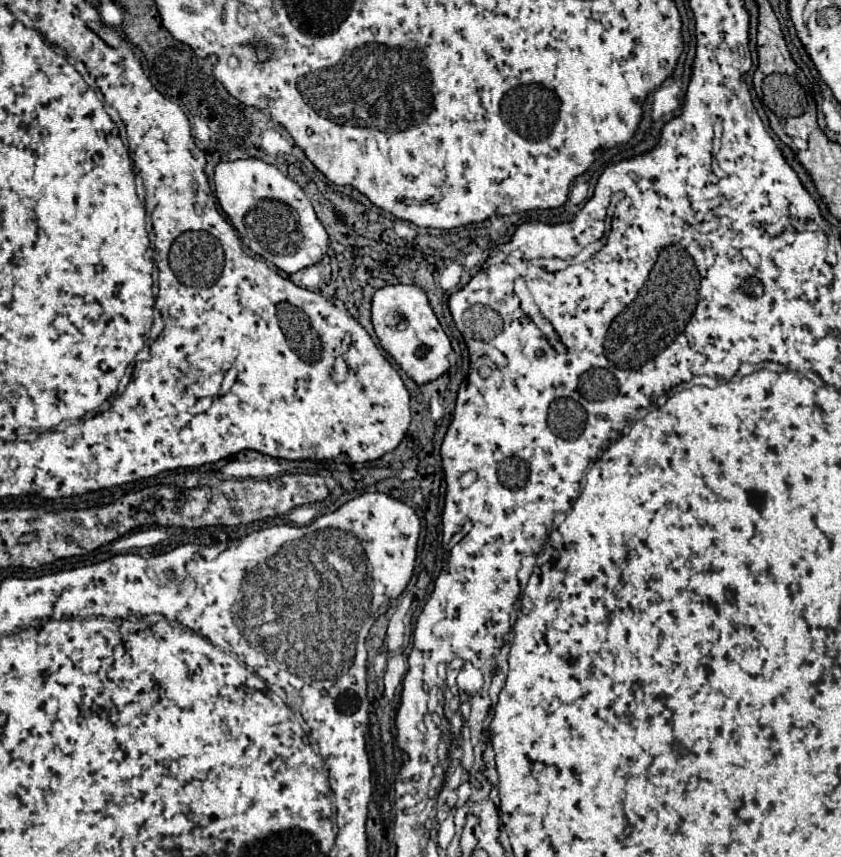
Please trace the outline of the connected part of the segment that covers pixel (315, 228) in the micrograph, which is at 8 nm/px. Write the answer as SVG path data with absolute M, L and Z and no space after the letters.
M260 159L218 163L214 171L218 203L240 233L244 245L284 273L316 265L328 249L328 233L318 221L310 199L278 167Z

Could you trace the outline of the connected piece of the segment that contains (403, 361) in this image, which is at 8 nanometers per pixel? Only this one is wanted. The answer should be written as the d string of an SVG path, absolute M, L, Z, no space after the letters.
M390 285L378 289L372 297L372 323L380 345L418 385L434 381L448 371L448 355L452 351L450 339L438 323L424 289L416 285Z

